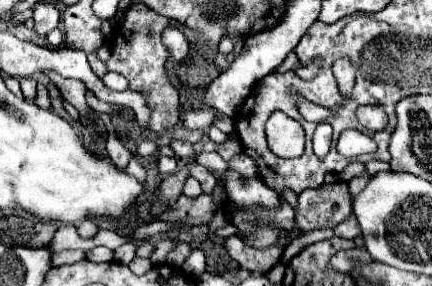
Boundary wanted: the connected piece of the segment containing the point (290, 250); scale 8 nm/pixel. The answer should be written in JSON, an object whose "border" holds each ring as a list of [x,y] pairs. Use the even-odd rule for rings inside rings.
{"border":[[[323,229],[321,232],[312,231],[308,234],[302,234],[298,236],[284,251],[282,256],[282,262],[284,264],[287,264],[290,262],[290,260],[300,253],[302,249],[307,247],[308,245],[311,245],[315,242],[330,239],[332,236],[334,236],[334,232],[331,229]]]}

